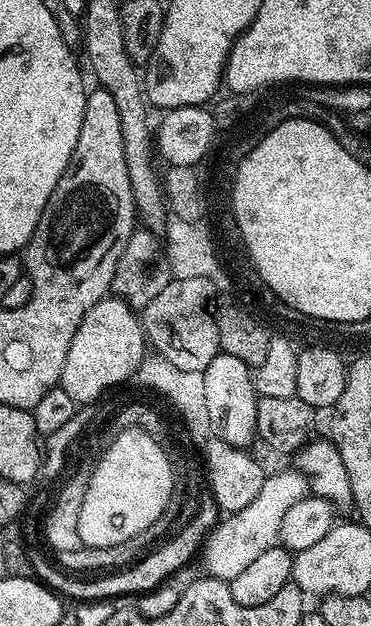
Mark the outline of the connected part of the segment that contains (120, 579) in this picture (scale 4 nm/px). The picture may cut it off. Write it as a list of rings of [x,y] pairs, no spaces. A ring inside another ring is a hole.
[[[181,528],[175,529],[173,533],[169,535],[161,544],[155,545],[149,552],[142,554],[140,558],[131,562],[125,568],[115,569],[113,572],[103,573],[101,576],[75,576],[73,573],[59,568],[53,561],[50,562],[34,562],[32,566],[33,577],[37,578],[43,586],[47,586],[55,594],[61,596],[63,599],[69,600],[69,598],[82,598],[83,603],[89,604],[91,602],[97,602],[99,600],[118,600],[123,596],[134,596],[130,594],[146,594],[149,590],[157,588],[161,582],[166,582],[173,576],[177,570],[182,570],[190,561],[199,557],[202,549],[201,540],[196,534],[186,534]]]

